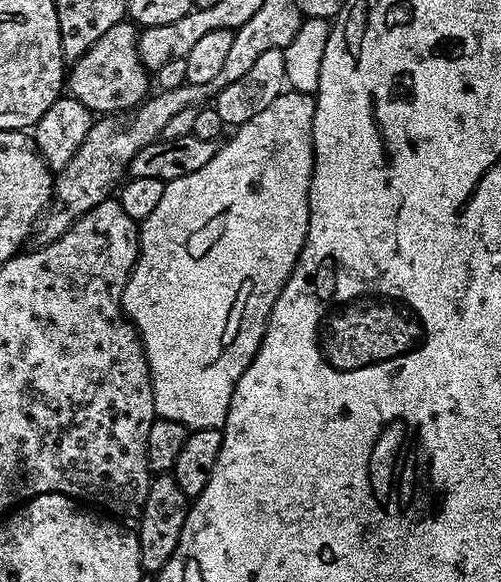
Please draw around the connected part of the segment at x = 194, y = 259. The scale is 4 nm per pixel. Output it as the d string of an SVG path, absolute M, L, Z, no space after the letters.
M305 17L298 34L284 48L283 62L286 67L287 85L300 92L286 90L278 98L274 98L274 102L270 102L270 106L266 106L266 110L262 110L262 114L254 114L254 118L250 118L250 122L239 125L233 131L236 133L217 147L214 158L210 158L210 162L206 162L206 166L202 166L202 170L194 170L194 174L186 174L182 178L167 181L162 190L162 198L158 201L158 207L139 225L140 253L136 256L136 265L132 267L132 273L126 282L124 315L132 321L140 341L144 343L144 353L148 359L148 369L152 379L154 406L156 415L161 420L182 422L189 430L197 428L223 429L230 410L230 398L234 394L234 386L238 382L238 378L242 378L246 366L250 366L264 337L268 319L274 310L274 302L278 302L278 294L282 294L282 290L298 262L308 233L308 187L312 181L312 127L316 109L316 97L313 94L318 88L318 79L321 78L322 55L326 50L326 42L332 38L329 24L331 23L327 17Z

